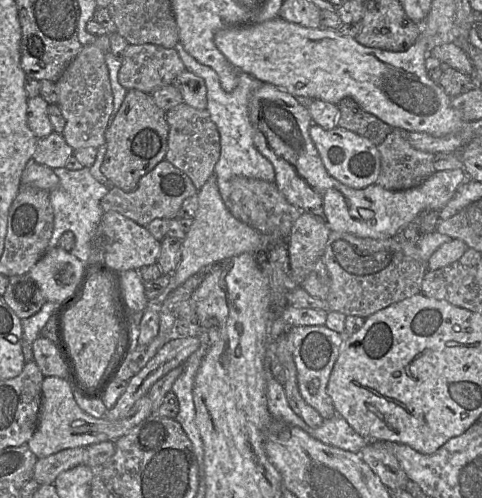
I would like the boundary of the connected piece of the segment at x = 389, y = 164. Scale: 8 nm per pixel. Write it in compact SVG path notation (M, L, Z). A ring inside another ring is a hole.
M393 128L377 148L381 169L376 184L389 191L417 187L435 171L434 154L414 148L405 130Z

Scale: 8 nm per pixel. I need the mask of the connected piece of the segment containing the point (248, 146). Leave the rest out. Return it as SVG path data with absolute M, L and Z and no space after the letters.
M178 42L174 47L179 54L186 70L201 77L206 85L207 111L211 120L216 125L220 135L220 156L214 167L214 174L222 201L225 206L229 203L230 181L237 176L275 182L273 165L255 147L252 138L252 126L249 118L249 101L253 92L263 82L250 74L238 71L239 82L232 92L225 92L217 73L210 67L200 64L190 56Z

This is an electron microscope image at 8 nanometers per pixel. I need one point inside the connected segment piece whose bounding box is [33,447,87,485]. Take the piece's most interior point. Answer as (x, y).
(46, 470)

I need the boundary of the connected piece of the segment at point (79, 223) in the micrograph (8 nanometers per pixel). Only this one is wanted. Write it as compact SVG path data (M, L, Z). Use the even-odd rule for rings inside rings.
M84 166L80 170L69 170L66 167L60 167L53 169L53 171L59 178L59 184L50 191L54 228L48 249L57 247L60 236L65 231L71 231L75 235L75 246L70 253L80 261L86 262L91 258L91 239L95 235L96 228L104 214L100 201L109 189L92 177L90 168Z

